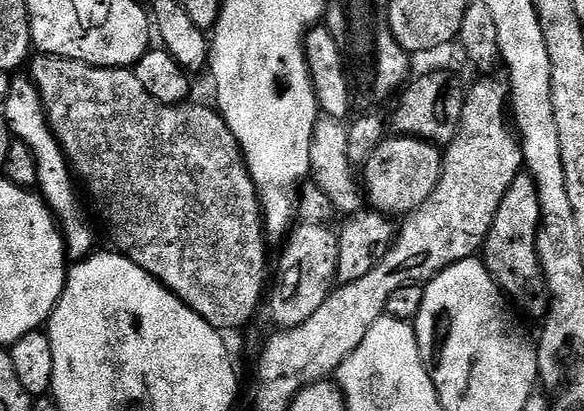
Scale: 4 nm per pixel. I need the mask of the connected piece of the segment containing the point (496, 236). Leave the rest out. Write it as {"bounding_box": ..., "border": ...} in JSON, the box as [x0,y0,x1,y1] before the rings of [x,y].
{"bounding_box":[480,173,544,307],"border":[[[528,173],[518,174],[512,181],[500,209],[490,226],[480,252],[482,264],[488,269],[492,281],[506,296],[507,300],[523,303],[530,307],[534,299],[543,298],[544,280],[542,267],[538,264],[538,228],[541,211],[538,205],[538,190],[534,178]]]}

